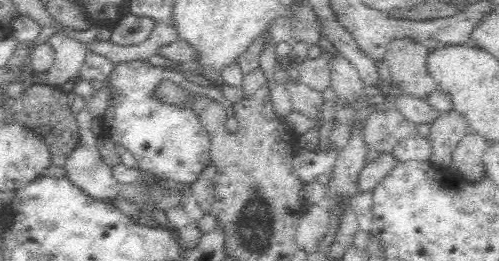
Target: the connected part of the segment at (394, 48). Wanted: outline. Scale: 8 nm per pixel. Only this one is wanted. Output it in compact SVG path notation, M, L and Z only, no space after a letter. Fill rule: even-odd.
M406 36L390 38L384 65L389 68L391 73L390 81L395 88L401 89L401 91L412 92L416 96L424 97L425 93L438 87L437 81L428 75L429 71L425 62L427 51L428 47L412 38Z

